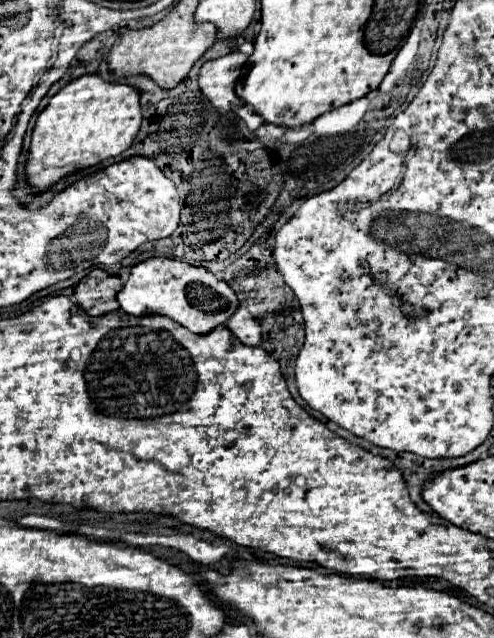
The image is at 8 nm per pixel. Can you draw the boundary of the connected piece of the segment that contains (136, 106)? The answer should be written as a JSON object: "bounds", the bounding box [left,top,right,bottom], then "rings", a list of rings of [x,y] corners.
{"bounds":[26,74,142,192],"rings":[[[84,74],[80,78],[74,78],[72,82],[68,82],[60,92],[56,92],[50,98],[48,106],[42,110],[42,114],[36,120],[28,166],[26,166],[30,184],[36,188],[36,192],[40,192],[40,190],[46,190],[52,184],[56,184],[60,178],[72,174],[74,170],[96,166],[106,158],[114,158],[114,156],[122,154],[136,138],[140,122],[142,122],[140,92],[134,86],[106,82],[100,74]]]}

